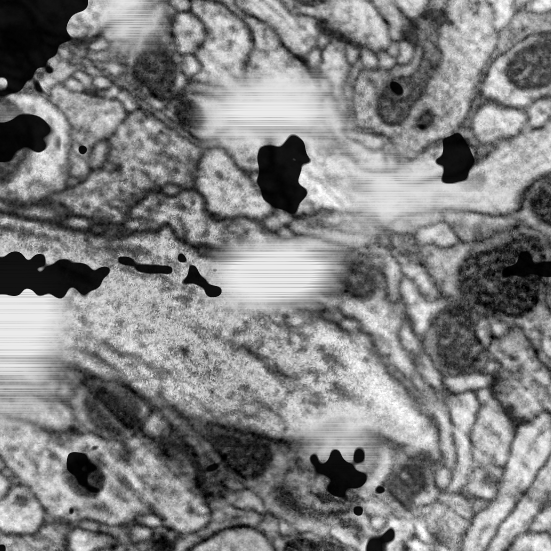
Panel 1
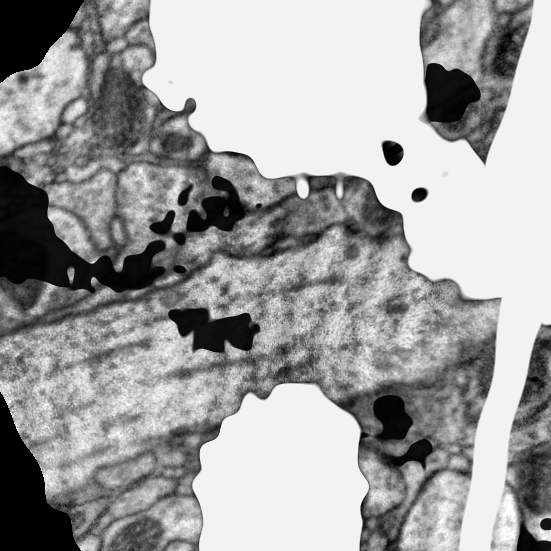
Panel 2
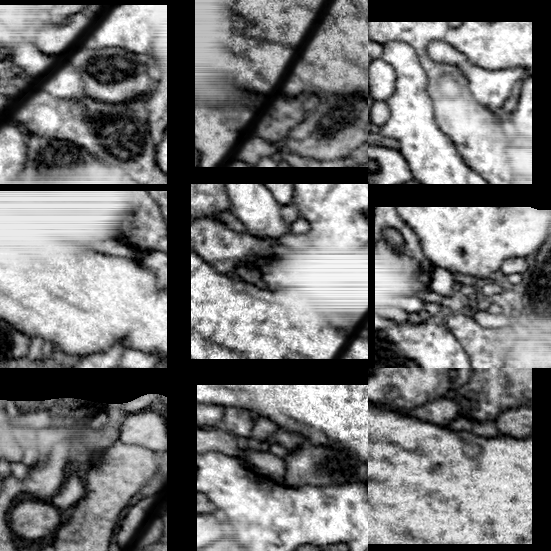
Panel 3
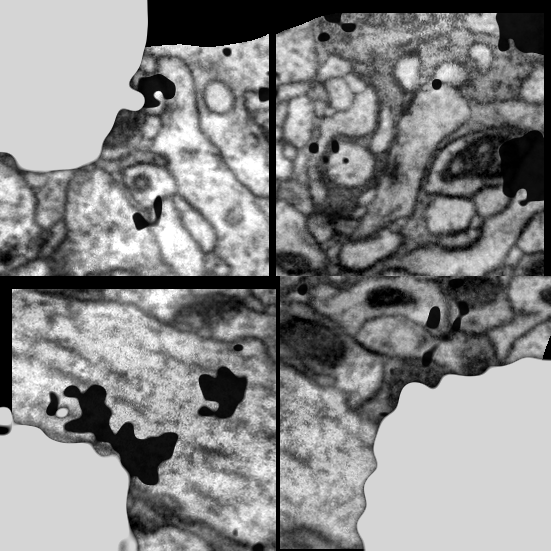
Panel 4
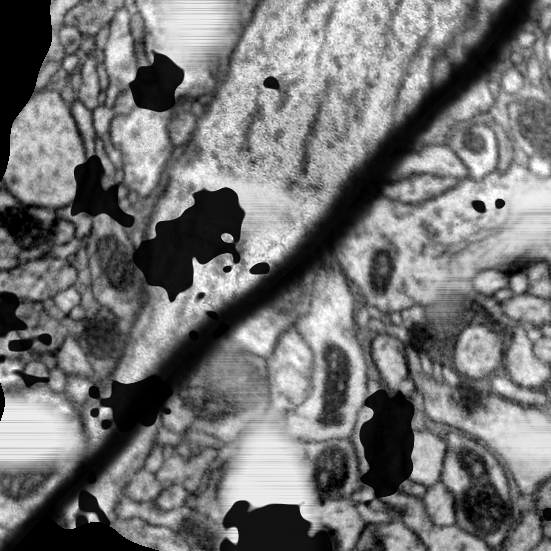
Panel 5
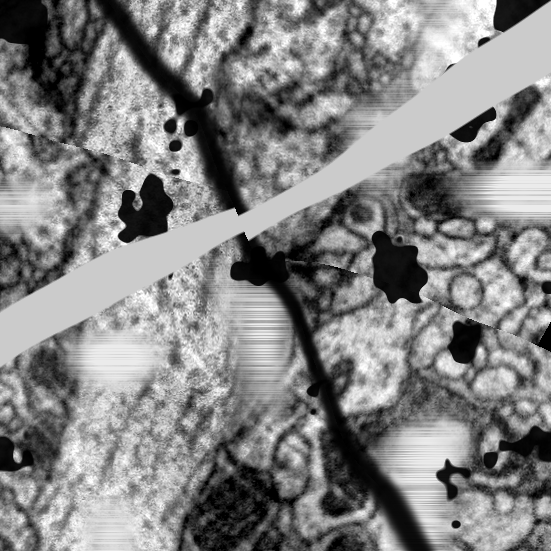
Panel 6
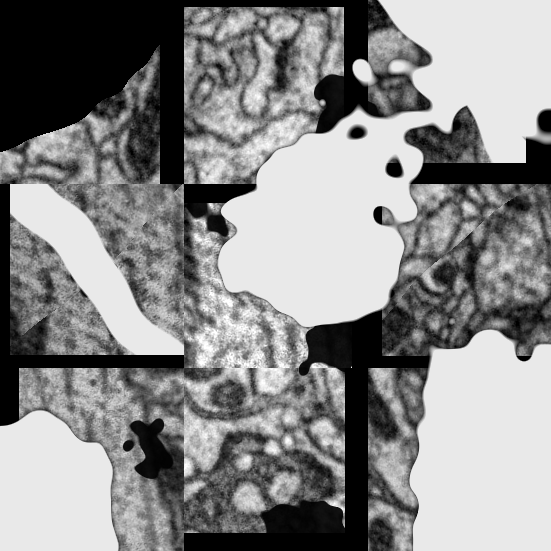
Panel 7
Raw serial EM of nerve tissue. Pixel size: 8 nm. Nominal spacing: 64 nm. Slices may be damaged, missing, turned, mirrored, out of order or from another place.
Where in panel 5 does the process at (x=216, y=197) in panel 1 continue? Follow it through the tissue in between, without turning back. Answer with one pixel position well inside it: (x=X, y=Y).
(x=435, y=160)

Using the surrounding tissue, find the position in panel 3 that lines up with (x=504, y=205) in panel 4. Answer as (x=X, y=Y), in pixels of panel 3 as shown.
(x=159, y=541)

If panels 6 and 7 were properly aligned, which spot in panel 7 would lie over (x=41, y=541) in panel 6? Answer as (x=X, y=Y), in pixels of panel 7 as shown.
(x=118, y=382)

